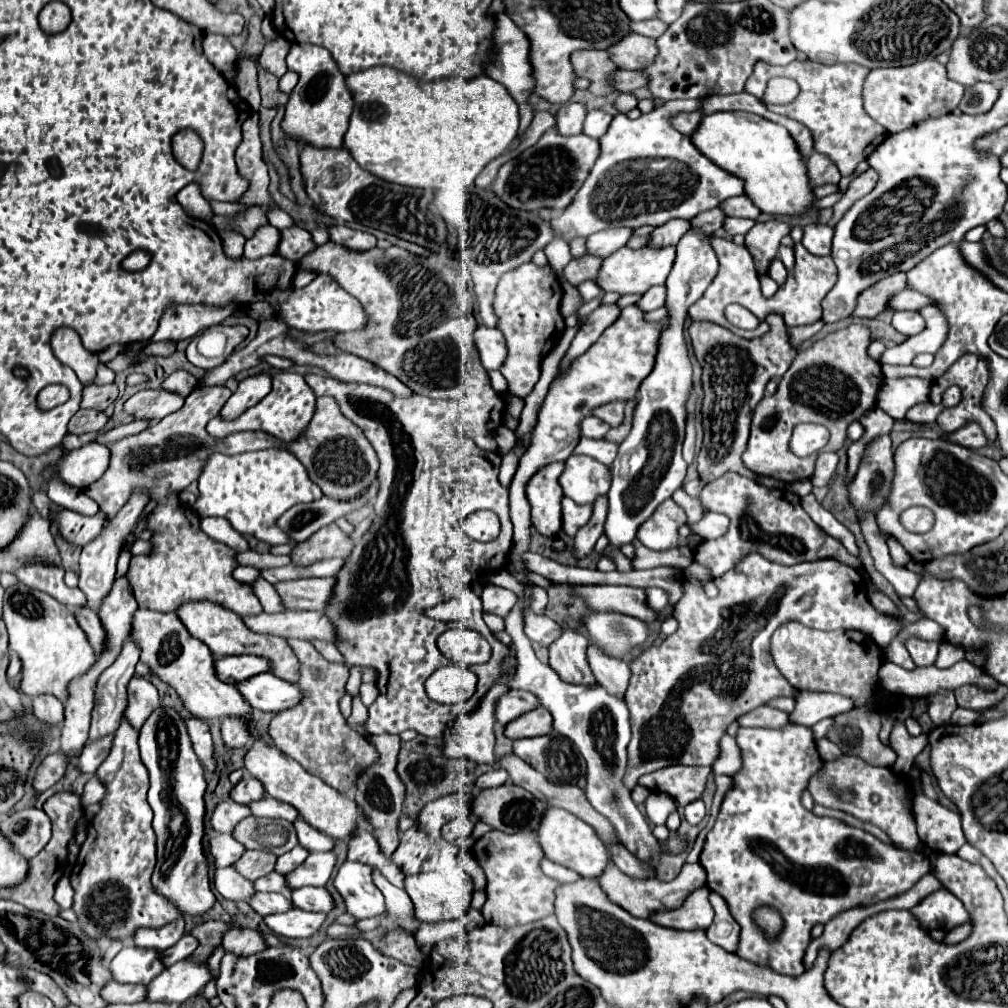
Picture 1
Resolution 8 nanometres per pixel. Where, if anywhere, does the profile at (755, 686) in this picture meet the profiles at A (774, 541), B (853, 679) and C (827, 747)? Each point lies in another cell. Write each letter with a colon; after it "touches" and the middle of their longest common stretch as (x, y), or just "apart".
A: touches (787, 565)
B: touches (814, 629)
C: apart

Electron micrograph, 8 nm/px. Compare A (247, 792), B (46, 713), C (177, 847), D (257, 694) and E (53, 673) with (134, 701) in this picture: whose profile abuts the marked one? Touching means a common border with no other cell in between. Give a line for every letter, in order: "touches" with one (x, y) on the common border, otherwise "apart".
A: apart
B: apart
C: touches (148, 718)
D: apart
E: apart

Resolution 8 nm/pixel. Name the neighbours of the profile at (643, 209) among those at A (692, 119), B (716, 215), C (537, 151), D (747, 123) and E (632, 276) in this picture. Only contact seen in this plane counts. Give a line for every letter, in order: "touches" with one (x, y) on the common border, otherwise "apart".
A: touches (677, 113)
B: touches (703, 211)
C: touches (585, 179)
D: touches (717, 165)
E: apart

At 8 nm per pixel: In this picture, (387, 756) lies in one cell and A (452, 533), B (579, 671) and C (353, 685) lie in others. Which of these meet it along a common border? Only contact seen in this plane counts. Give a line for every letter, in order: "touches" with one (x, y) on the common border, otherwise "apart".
A: touches (385, 733)
B: apart
C: apart

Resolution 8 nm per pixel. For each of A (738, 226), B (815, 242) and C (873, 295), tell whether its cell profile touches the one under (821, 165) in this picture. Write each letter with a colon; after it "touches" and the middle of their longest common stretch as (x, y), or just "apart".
A: apart
B: apart
C: apart

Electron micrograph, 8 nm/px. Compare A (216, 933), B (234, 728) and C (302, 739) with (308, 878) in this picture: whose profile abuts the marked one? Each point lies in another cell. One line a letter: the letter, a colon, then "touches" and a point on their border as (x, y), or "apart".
A: apart
B: apart
C: apart

